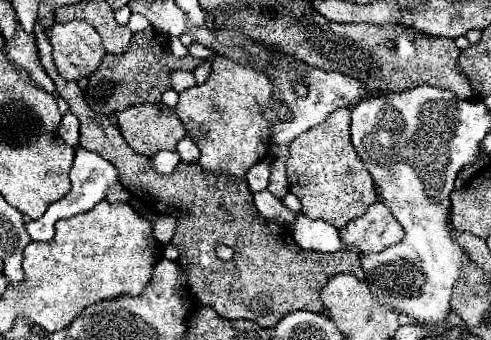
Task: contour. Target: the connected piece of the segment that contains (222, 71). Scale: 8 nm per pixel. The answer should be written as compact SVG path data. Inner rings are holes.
M193 43L189 53L211 59L211 75L203 85L179 93L179 103L175 107L177 117L183 125L197 127L191 131L191 139L201 151L199 165L203 169L245 179L247 169L267 157L271 127L281 121L279 111L285 103L273 97L273 83L269 77L253 69L249 63L237 63L199 43Z

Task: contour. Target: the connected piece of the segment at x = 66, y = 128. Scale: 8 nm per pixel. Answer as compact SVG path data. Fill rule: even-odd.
M67 113L59 125L59 135L71 147L79 145L79 119L73 113Z

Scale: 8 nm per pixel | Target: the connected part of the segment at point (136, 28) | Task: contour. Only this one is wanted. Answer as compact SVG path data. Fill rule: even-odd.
M131 13L131 19L129 19L127 27L131 29L131 33L139 33L139 31L149 27L149 21L141 13Z

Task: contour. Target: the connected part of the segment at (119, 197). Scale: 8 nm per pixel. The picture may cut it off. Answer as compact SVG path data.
M119 183L119 185L113 185L113 187L107 189L107 197L105 197L105 201L109 201L109 203L127 203L129 199L131 199L131 193L129 193L127 189L123 189L121 183Z

